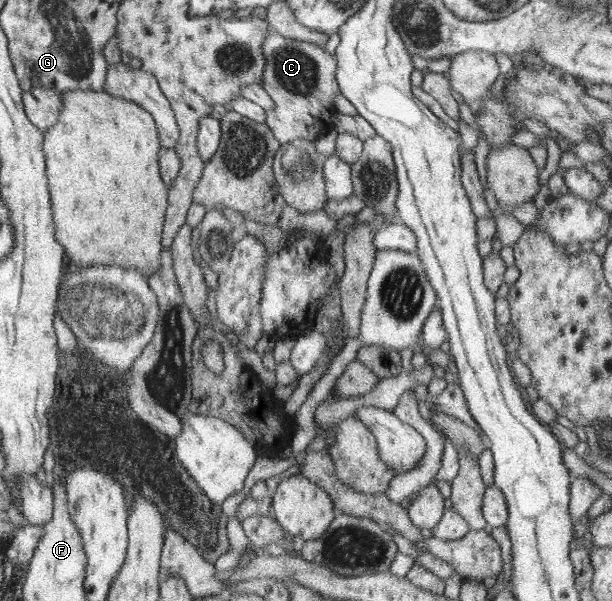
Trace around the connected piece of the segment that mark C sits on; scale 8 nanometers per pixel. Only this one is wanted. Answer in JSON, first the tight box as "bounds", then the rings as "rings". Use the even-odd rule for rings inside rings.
{"bounds":[260,31,339,144],"rings":[[[272,31],[264,37],[261,51],[265,62],[260,85],[275,104],[274,108],[265,111],[264,124],[279,144],[312,142],[336,114],[332,105],[332,98],[339,92],[335,60],[320,45],[284,38]]]}

